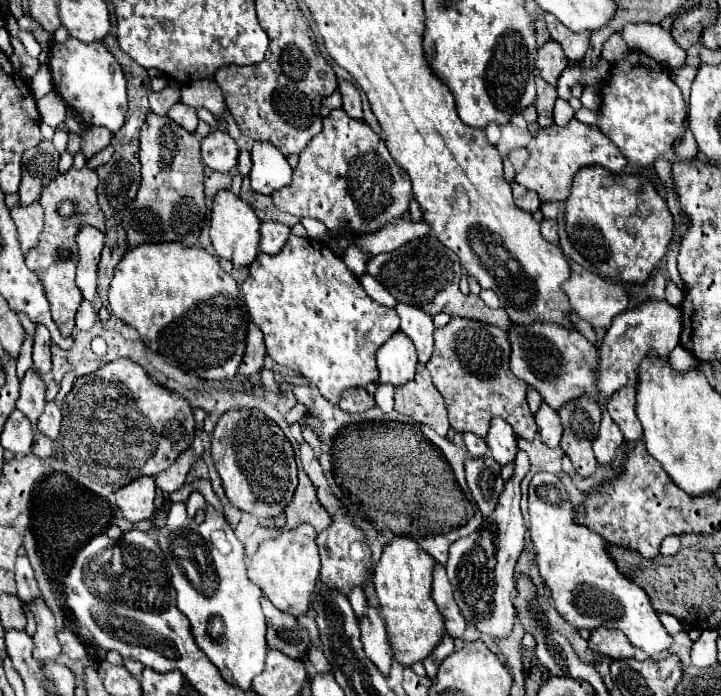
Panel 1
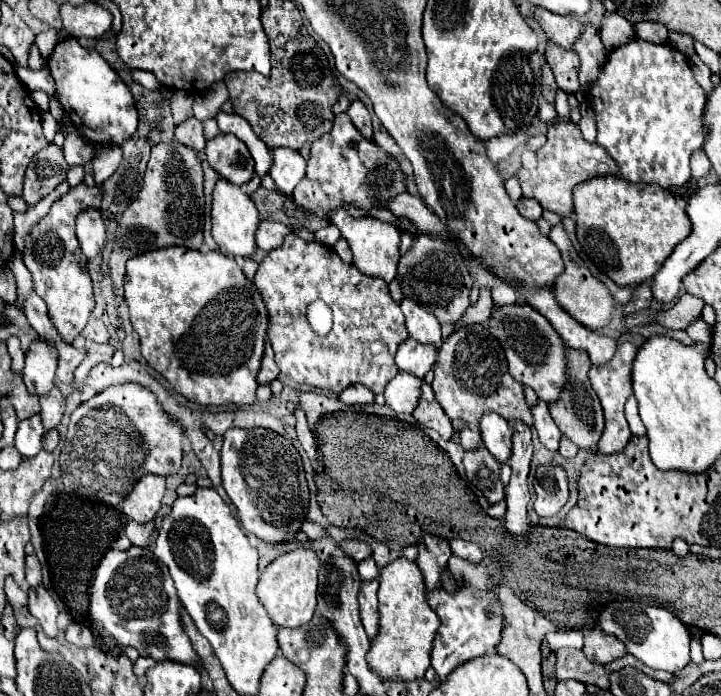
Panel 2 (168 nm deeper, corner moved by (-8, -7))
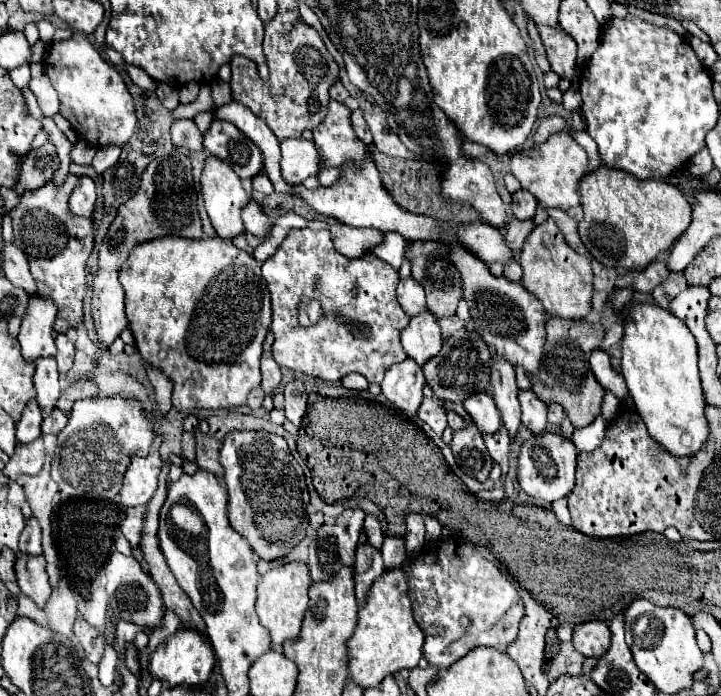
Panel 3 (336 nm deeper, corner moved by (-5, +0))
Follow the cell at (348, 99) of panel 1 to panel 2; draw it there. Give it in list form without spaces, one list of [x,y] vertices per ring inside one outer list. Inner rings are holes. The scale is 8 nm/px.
[[[355,100],[351,104],[351,108],[347,110],[349,118],[353,120],[353,124],[357,126],[357,130],[367,138],[367,140],[373,140],[373,130],[371,130],[371,116],[369,116],[369,110],[365,108],[365,104],[361,100]]]

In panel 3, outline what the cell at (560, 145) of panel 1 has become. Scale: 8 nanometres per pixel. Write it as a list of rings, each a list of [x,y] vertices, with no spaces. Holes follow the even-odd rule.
[[[554,133],[542,145],[514,153],[510,159],[510,173],[522,183],[522,189],[538,199],[540,205],[568,211],[570,207],[580,205],[578,181],[588,173],[588,155],[568,133]]]

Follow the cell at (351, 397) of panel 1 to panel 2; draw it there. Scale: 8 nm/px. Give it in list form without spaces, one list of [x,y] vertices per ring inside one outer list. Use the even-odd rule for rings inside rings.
[[[355,384],[351,388],[347,388],[343,394],[339,394],[339,400],[347,406],[355,406],[355,404],[373,404],[375,394],[361,384]]]

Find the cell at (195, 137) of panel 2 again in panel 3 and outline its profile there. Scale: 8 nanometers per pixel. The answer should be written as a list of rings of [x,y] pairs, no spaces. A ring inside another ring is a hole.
[[[176,119],[172,123],[172,143],[188,151],[202,151],[202,133],[192,119]]]

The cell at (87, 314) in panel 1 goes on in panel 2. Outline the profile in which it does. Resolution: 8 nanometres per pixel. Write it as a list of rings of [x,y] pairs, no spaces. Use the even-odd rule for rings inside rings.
[[[89,339],[85,343],[86,358],[74,371],[74,380],[78,384],[84,383],[91,369],[100,363],[109,363],[115,349],[109,345],[97,344]]]

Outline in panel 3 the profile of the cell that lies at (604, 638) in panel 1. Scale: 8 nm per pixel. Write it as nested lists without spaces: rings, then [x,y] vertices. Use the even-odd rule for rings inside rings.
[[[588,621],[574,627],[574,647],[584,657],[602,657],[610,647],[610,629],[604,621]]]

